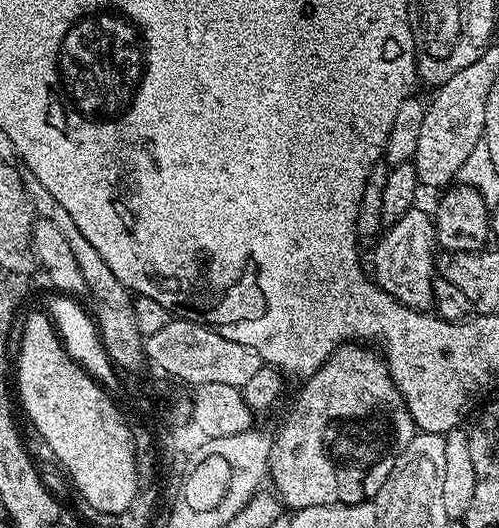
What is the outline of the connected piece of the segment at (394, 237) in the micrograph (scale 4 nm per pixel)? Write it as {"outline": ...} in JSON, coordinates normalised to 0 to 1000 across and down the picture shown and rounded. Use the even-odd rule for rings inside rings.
{"outline":[[[824,394],[802,409],[802,417],[780,422],[770,441],[747,460],[749,511],[745,509],[747,532],[758,536],[760,545],[778,553],[778,561],[796,564],[828,587],[854,591],[870,578],[870,538],[866,528],[874,519],[874,456],[870,438],[870,417],[860,403],[856,407],[840,394]]]}

